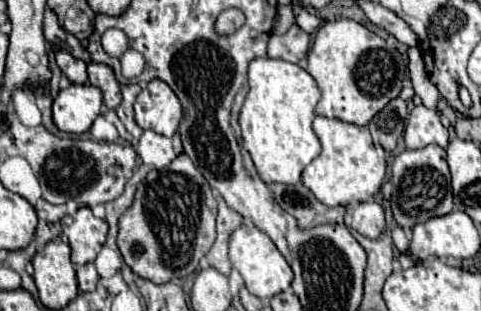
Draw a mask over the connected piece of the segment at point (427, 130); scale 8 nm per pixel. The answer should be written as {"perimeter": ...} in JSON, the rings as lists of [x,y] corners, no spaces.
{"perimeter":[[[423,104],[411,110],[403,138],[407,148],[425,148],[429,144],[447,146],[447,130],[439,122],[439,116]]]}

